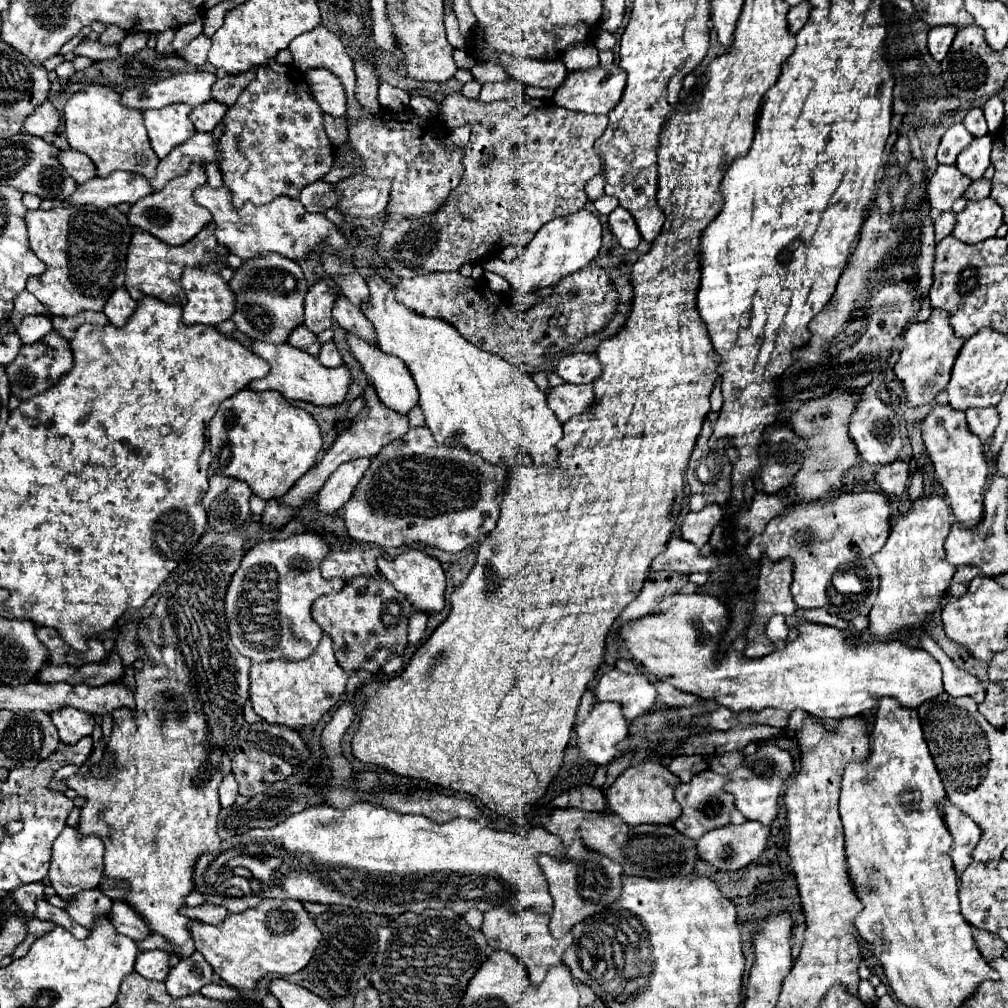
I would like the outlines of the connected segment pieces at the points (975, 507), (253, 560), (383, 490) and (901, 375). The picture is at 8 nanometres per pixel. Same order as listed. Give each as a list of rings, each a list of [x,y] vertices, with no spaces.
[[[936,404],[922,422],[922,440],[926,452],[932,460],[934,474],[938,484],[948,496],[952,512],[958,516],[958,522],[966,528],[972,528],[982,518],[982,496],[988,476],[988,462],[984,460],[980,448],[982,442],[968,430],[966,416],[960,410],[954,410],[950,404]]]
[[[304,532],[304,534],[290,536],[286,540],[260,542],[242,558],[240,568],[232,574],[232,580],[226,588],[224,612],[226,612],[232,644],[242,656],[248,656],[252,664],[280,660],[280,658],[304,660],[316,650],[322,638],[322,630],[312,620],[310,606],[318,596],[340,592],[344,586],[344,580],[324,580],[320,576],[320,564],[324,556],[328,556],[328,544],[324,542],[324,538],[316,532]]]
[[[426,426],[412,428],[406,436],[384,446],[380,454],[372,458],[372,464],[360,480],[356,492],[352,492],[350,500],[344,504],[344,522],[348,536],[354,542],[376,544],[382,548],[398,548],[420,542],[446,552],[462,552],[470,544],[484,540],[484,536],[496,526],[500,516],[498,490],[502,488],[504,480],[506,472],[502,470],[502,466],[490,466],[480,456],[466,452],[456,444],[436,444]]]
[[[932,310],[932,316],[928,322],[910,324],[908,332],[904,334],[904,348],[894,366],[894,376],[902,382],[910,408],[918,408],[934,402],[938,392],[942,392],[948,386],[952,366],[962,344],[964,340],[954,336],[950,318],[946,316],[946,312]]]

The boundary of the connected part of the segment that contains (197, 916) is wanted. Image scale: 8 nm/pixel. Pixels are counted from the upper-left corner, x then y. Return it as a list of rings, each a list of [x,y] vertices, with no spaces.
[[[202,904],[202,906],[196,906],[196,908],[182,908],[180,914],[188,916],[190,920],[198,920],[198,922],[206,922],[206,924],[220,924],[228,912],[216,904]]]

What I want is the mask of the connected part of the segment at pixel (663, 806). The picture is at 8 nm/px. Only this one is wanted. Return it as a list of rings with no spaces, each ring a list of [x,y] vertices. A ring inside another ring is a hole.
[[[646,760],[642,764],[630,766],[624,774],[616,778],[616,782],[608,788],[606,800],[610,804],[610,810],[618,814],[628,826],[640,826],[640,824],[672,824],[682,808],[674,800],[674,788],[680,784],[678,776],[668,772],[666,766],[654,760]]]

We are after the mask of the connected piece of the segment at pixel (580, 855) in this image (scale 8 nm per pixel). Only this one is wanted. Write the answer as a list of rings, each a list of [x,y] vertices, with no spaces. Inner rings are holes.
[[[576,840],[568,848],[566,860],[556,862],[550,856],[540,856],[538,864],[548,880],[548,888],[554,898],[554,912],[550,916],[550,934],[556,938],[568,934],[580,920],[586,920],[588,916],[602,912],[620,898],[620,888],[622,888],[620,864],[604,858],[598,852],[588,850],[580,840]]]

